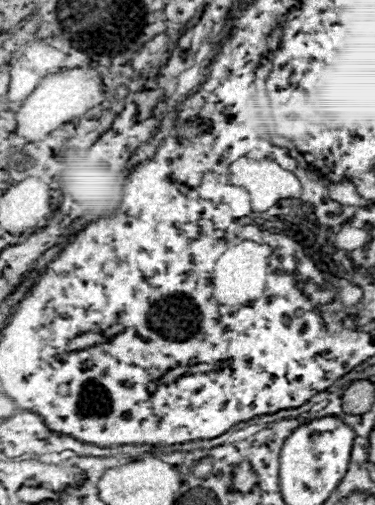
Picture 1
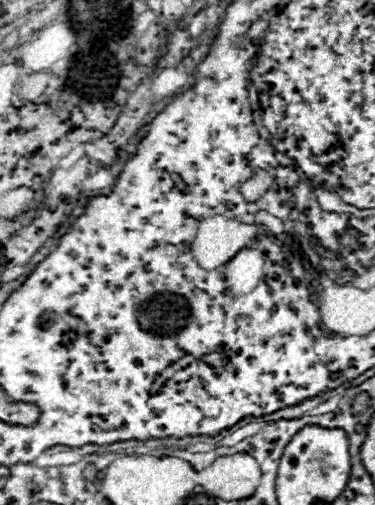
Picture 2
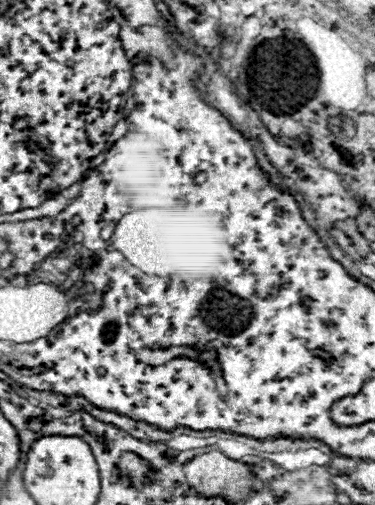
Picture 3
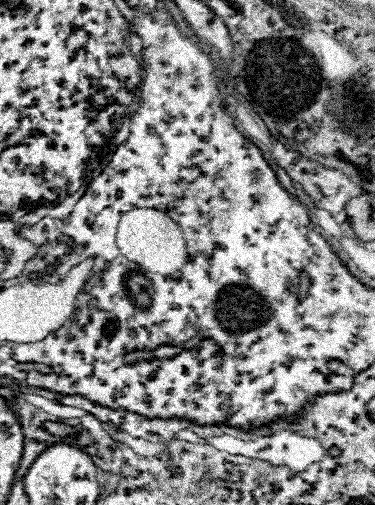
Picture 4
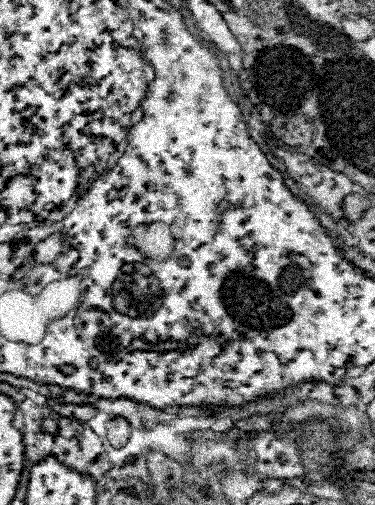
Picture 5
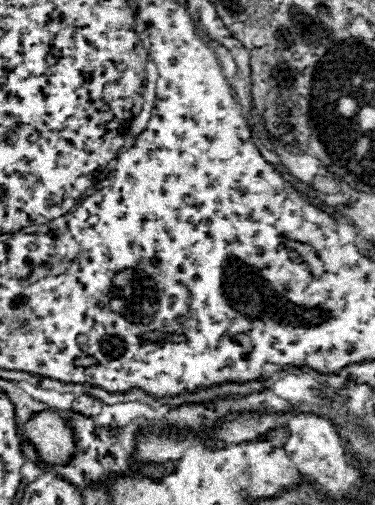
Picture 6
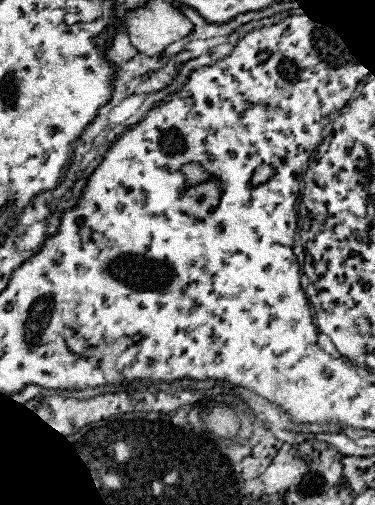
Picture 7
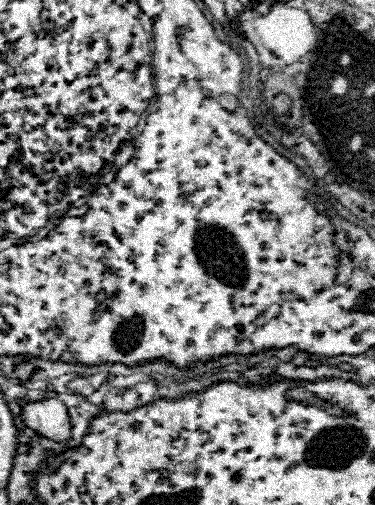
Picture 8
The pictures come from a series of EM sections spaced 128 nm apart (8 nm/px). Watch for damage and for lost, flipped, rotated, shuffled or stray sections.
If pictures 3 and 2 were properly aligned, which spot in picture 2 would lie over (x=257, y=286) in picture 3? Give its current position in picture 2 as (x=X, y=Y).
(x=117, y=286)

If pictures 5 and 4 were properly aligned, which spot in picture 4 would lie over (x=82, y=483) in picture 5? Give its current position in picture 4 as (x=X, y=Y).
(x=82, y=483)

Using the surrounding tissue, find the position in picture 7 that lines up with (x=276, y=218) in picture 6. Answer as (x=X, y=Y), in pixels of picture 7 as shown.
(x=149, y=339)

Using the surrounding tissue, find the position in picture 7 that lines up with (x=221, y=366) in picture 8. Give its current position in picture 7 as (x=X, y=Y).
(x=84, y=196)

